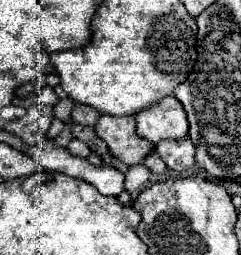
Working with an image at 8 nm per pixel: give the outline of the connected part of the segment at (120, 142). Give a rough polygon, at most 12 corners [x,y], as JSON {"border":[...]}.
{"border":[[100,114],[94,132],[110,154],[140,164],[154,148],[134,116]]}

